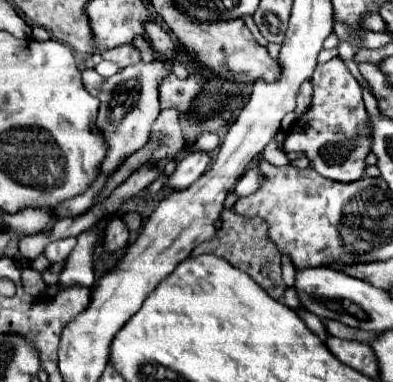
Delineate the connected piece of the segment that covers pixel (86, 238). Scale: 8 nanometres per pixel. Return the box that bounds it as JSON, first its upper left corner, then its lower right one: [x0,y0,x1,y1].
[61,223,103,291]

